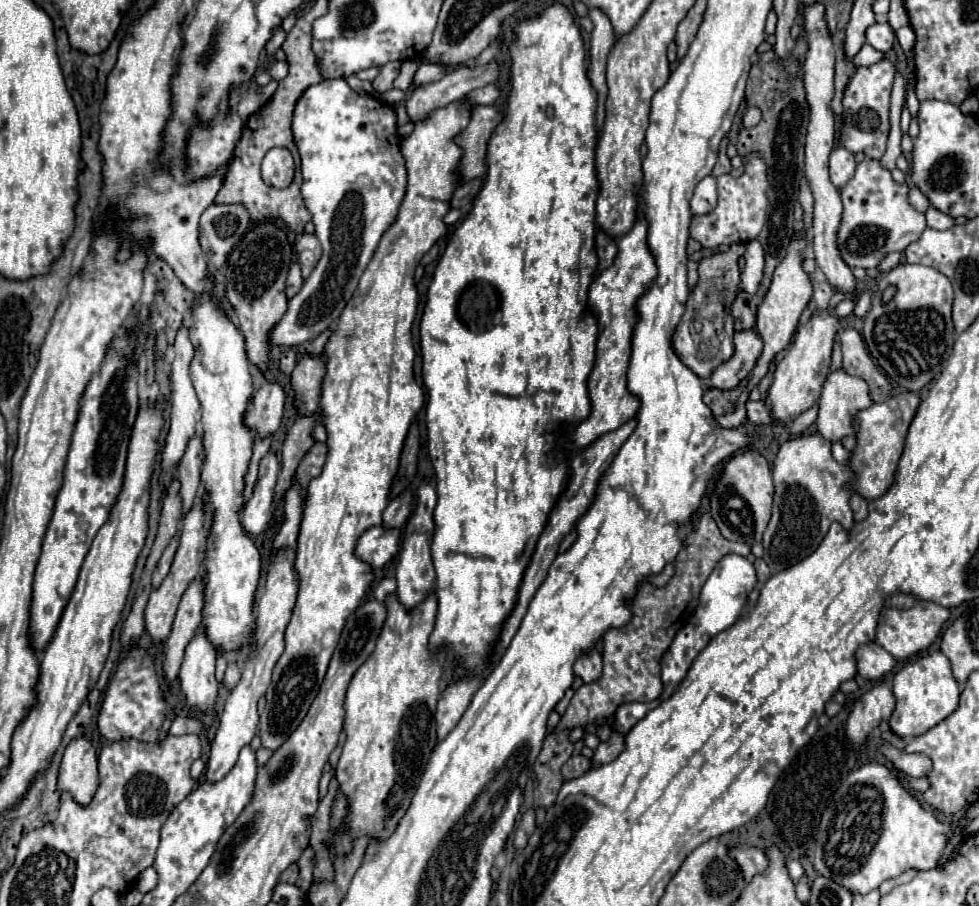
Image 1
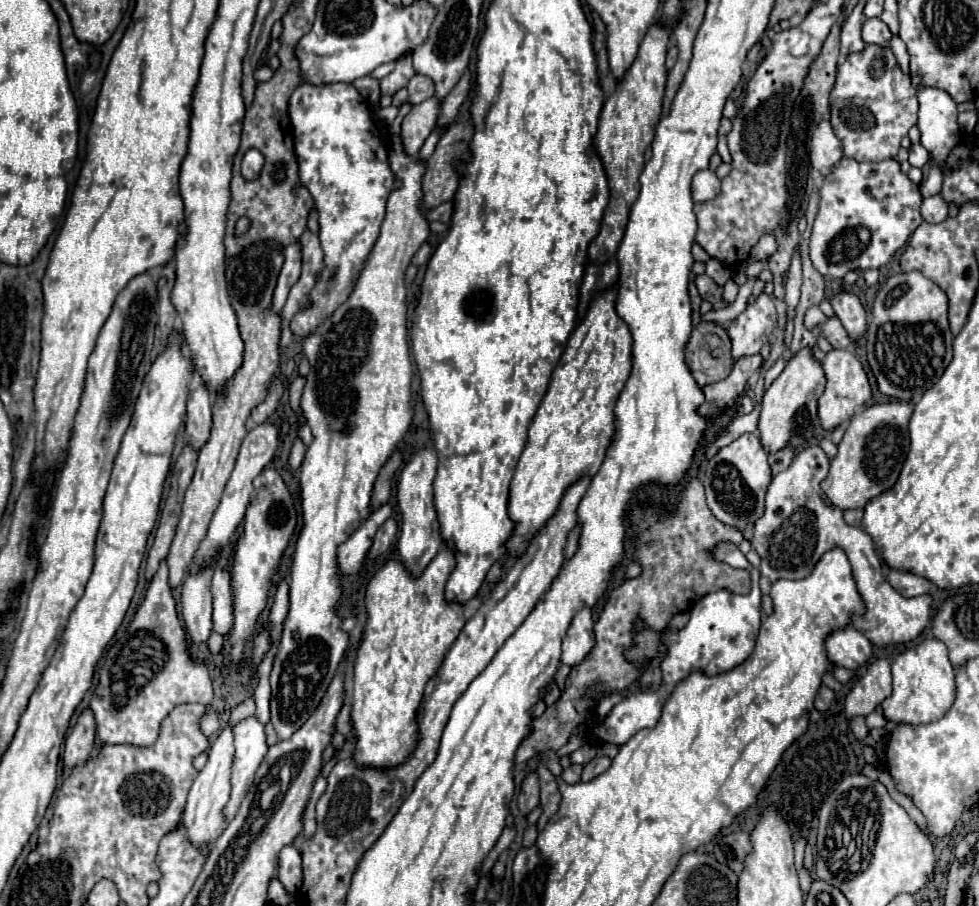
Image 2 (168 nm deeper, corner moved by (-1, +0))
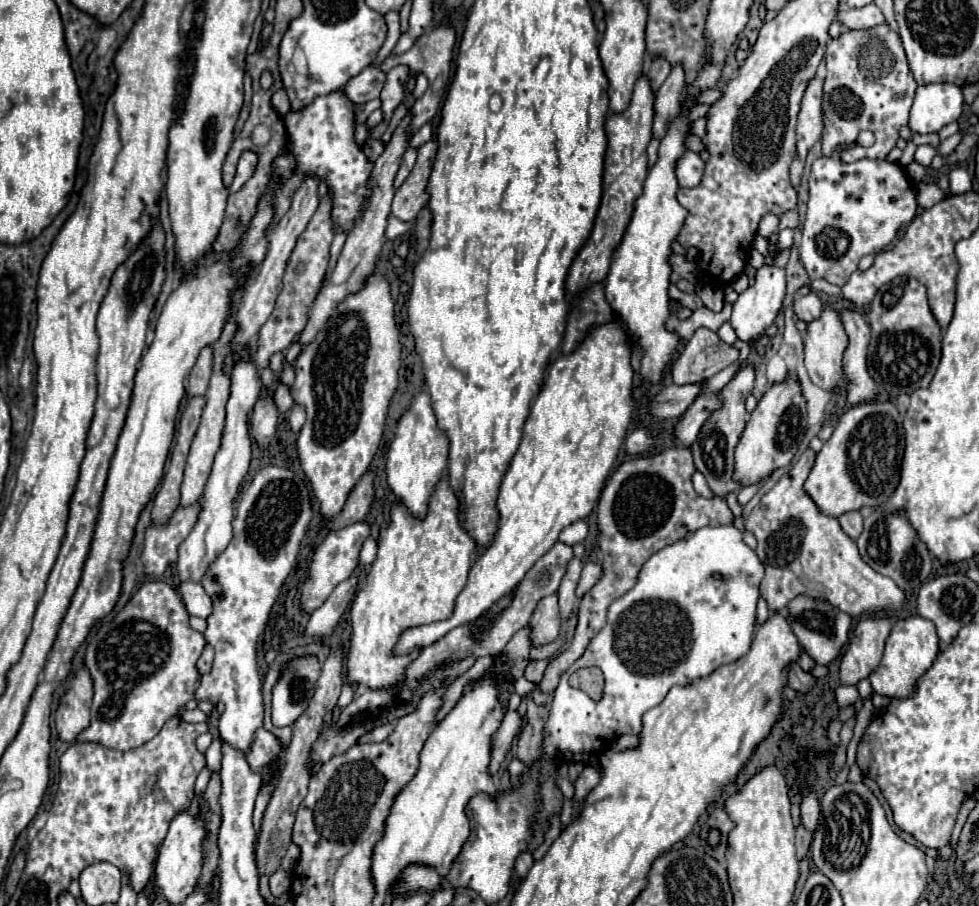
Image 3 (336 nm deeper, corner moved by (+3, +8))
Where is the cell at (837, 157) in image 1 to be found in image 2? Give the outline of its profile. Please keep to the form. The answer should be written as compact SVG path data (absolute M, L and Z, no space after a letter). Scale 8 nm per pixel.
M825 120L813 132L813 142L811 142L813 168L817 168L825 176L833 168L837 168L841 158L843 158L843 146L837 140L837 136L833 134L829 120Z

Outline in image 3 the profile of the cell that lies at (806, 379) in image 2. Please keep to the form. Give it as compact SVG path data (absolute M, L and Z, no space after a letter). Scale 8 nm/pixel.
M791 380L773 384L757 402L757 408L749 416L749 422L735 448L733 480L739 482L741 486L751 486L769 478L777 468L789 466L803 442L805 428L807 428L807 410L805 398L801 394L801 384Z

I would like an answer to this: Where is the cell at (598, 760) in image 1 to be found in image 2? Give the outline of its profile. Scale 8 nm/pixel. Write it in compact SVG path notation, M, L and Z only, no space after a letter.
M597 756L597 758L593 758L589 764L585 764L581 780L587 782L587 780L599 776L601 772L605 772L605 770L609 768L609 764L611 764L611 758L609 758L609 756Z

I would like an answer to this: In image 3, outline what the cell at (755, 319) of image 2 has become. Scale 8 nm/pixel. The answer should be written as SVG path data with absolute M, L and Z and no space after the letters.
M763 264L755 274L755 284L749 286L745 292L741 292L739 300L733 304L731 326L737 334L737 338L743 342L759 338L763 334L763 330L775 322L777 312L783 306L783 298L785 298L785 268Z

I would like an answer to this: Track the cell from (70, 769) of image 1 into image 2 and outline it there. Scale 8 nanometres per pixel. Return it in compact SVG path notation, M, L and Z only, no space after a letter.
M85 710L75 728L69 732L65 740L65 752L63 752L63 764L69 768L85 766L93 752L93 740L95 740L95 720L93 712Z

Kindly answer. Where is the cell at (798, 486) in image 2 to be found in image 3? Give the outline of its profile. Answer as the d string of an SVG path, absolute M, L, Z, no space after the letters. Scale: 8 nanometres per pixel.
M805 450L793 464L791 472L783 478L799 478L793 482L779 480L759 502L759 506L745 520L745 528L757 538L757 556L765 566L761 580L761 596L767 600L769 610L783 610L789 600L797 594L811 598L823 598L849 616L877 614L881 610L903 608L905 594L901 588L883 574L877 574L869 564L861 562L857 544L841 530L835 518L823 516L815 502L801 490L803 476L793 474L795 470L811 470L815 452Z

